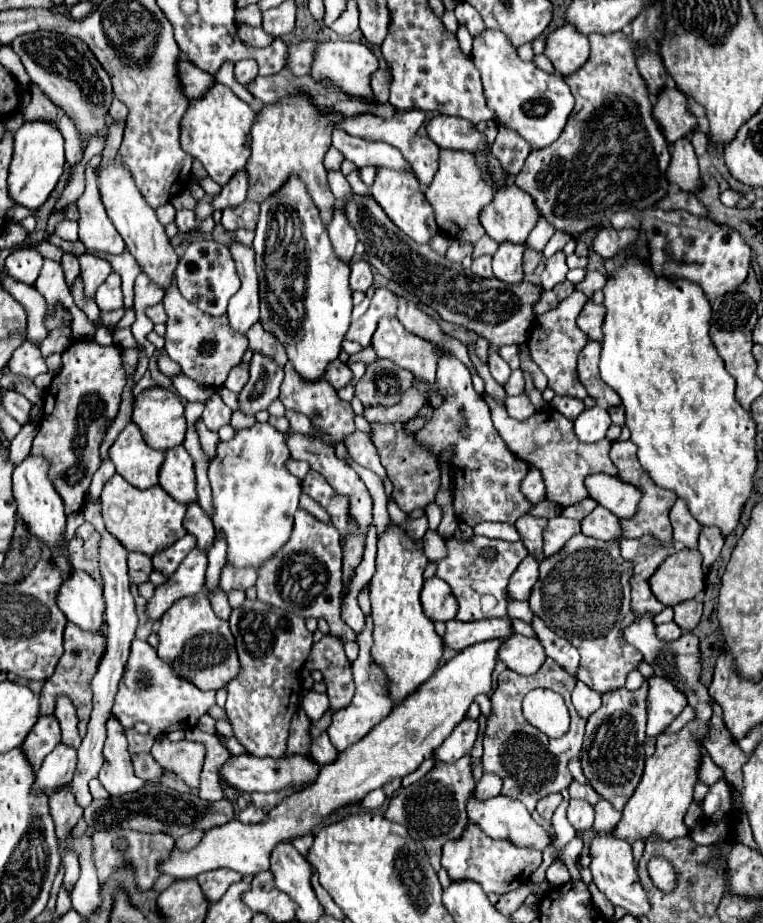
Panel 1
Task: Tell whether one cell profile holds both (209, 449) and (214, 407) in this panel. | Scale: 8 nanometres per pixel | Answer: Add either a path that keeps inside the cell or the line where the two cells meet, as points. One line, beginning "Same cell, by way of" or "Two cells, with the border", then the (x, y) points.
Two cells, with the border (201, 418), (202, 422), (205, 424), (205, 427), (208, 427), (211, 431), (217, 432)

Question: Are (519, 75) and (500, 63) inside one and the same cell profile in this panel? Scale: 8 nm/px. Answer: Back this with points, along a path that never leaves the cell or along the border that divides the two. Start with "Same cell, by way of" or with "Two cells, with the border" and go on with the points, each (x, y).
Same cell, by way of (508, 75)

